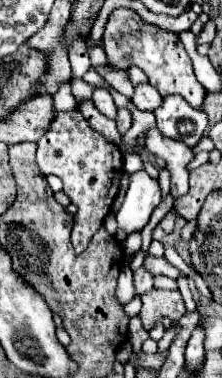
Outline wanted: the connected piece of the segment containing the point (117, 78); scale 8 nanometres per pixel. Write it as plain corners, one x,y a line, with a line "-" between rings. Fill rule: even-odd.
105,65
105,67
97,67
95,69
113,89
117,89
121,95
125,95
127,99
133,97
133,83
129,81
129,75
127,75
127,69
115,69
111,65

